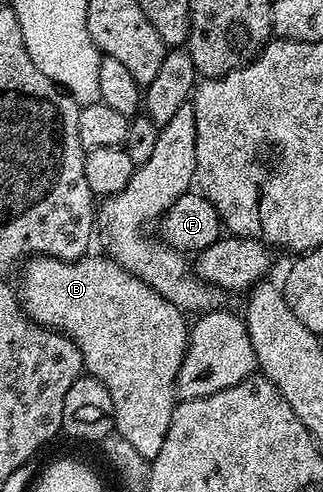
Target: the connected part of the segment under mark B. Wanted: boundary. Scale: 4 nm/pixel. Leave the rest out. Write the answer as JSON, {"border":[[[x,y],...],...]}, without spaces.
{"border":[[[50,256],[28,257],[21,266],[23,279],[17,285],[19,305],[32,322],[56,330],[77,344],[83,357],[84,371],[109,388],[115,413],[114,433],[129,440],[144,460],[150,460],[161,452],[161,444],[165,444],[165,432],[169,432],[169,420],[177,405],[175,377],[187,351],[189,318],[118,262],[107,256],[91,257],[84,256],[76,262]]]}

